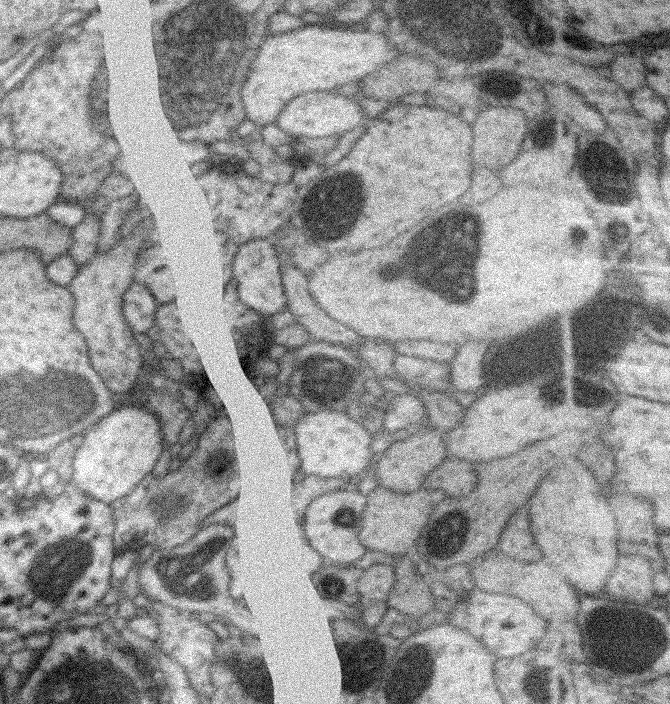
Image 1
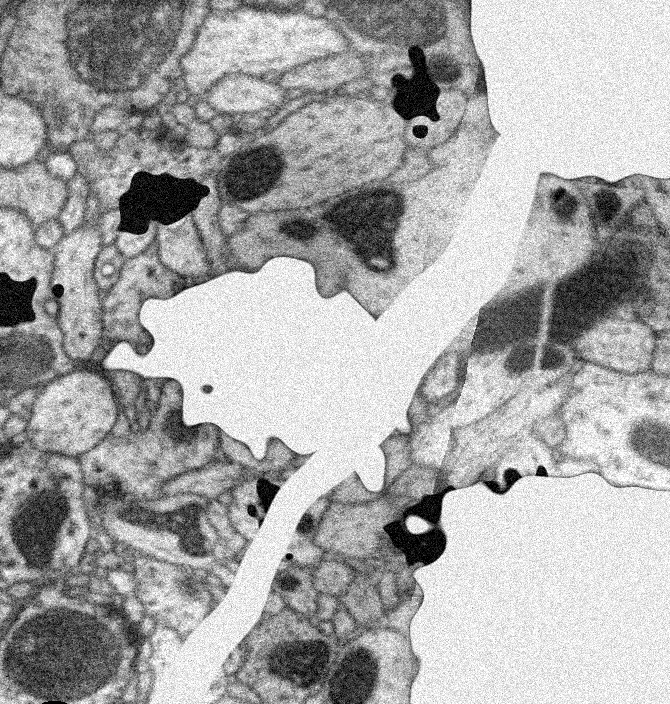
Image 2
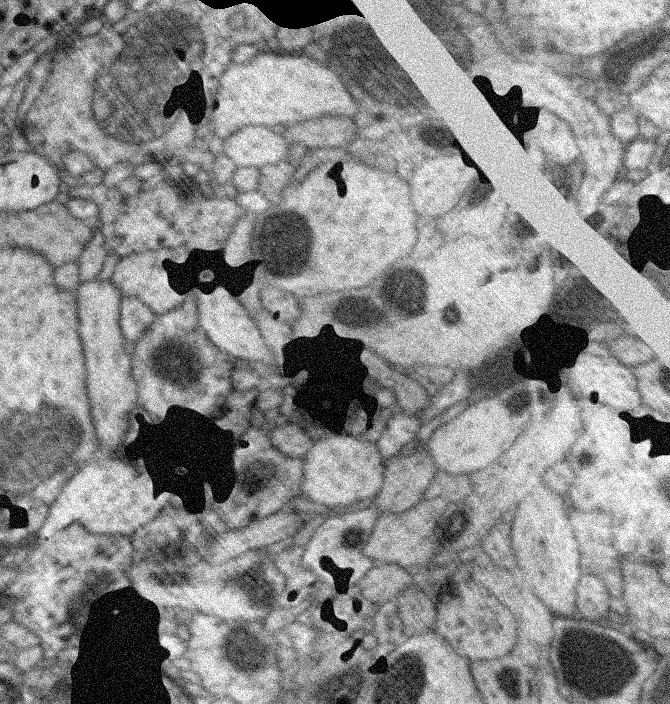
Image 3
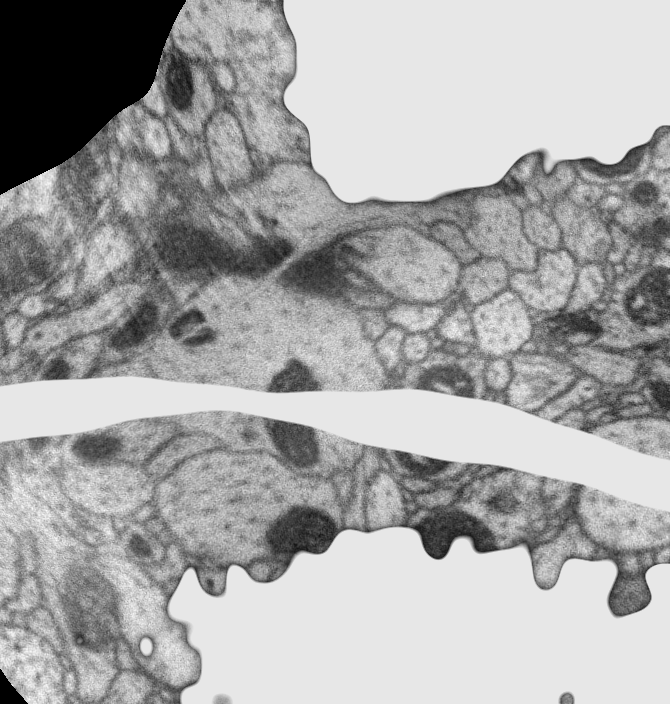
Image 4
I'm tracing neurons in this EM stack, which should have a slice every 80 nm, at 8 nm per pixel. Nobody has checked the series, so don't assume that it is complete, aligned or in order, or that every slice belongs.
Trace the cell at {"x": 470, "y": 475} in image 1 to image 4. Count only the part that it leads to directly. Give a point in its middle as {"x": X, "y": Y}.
{"x": 449, "y": 234}

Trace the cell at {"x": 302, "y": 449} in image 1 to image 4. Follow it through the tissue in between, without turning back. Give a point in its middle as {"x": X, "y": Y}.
{"x": 503, "y": 324}

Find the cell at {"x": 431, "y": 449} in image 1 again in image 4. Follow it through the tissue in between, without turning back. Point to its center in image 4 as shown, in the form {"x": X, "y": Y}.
{"x": 482, "y": 280}

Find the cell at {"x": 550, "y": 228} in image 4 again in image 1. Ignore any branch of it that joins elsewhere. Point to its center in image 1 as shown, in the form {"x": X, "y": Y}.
{"x": 376, "y": 583}

